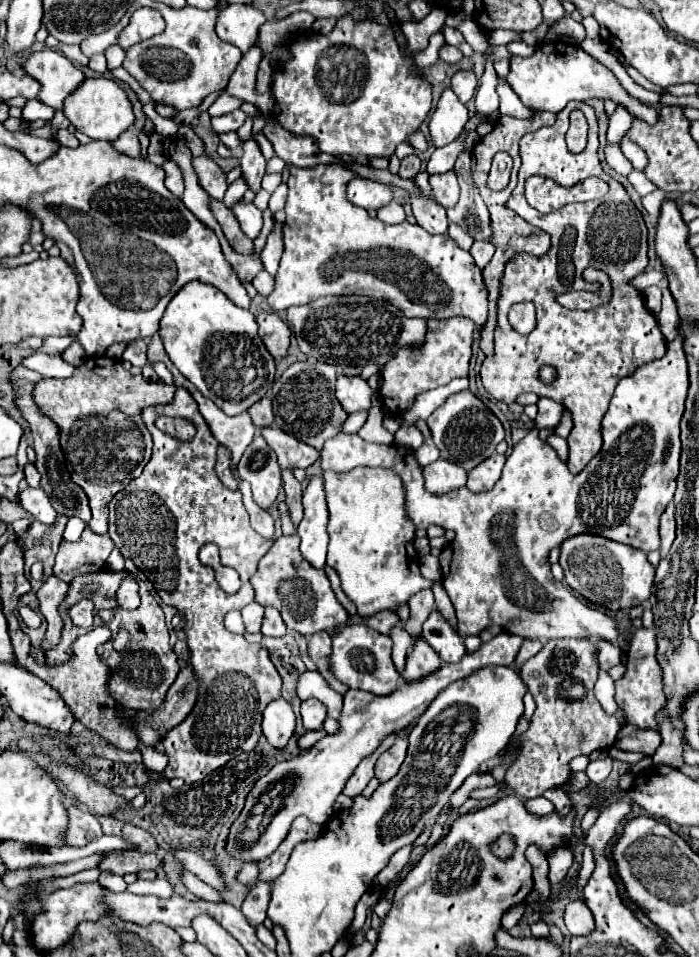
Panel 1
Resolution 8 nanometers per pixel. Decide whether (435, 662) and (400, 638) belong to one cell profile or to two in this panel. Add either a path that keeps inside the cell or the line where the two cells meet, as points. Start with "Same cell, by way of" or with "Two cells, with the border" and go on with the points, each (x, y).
Two cells, with the border (402, 673), (405, 669), (408, 651), (411, 649), (412, 643)

